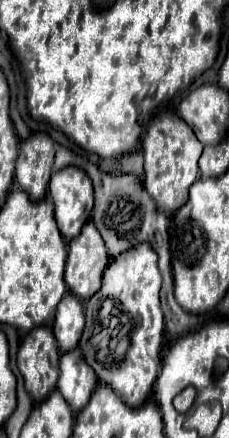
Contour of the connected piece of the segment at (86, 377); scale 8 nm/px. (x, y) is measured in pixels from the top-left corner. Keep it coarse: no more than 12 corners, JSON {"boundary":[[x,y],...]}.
{"boundary":[[81,349],[63,353],[57,389],[75,413],[85,407],[97,375]]}

